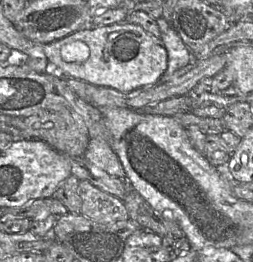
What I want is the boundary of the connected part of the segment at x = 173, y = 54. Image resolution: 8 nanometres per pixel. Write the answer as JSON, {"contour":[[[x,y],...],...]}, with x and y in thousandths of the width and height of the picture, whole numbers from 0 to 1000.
{"contour":[[[644,65],[617,84],[636,122],[636,156],[664,202],[664,256],[632,309],[660,309],[684,279],[759,237],[759,202],[672,88]]]}

